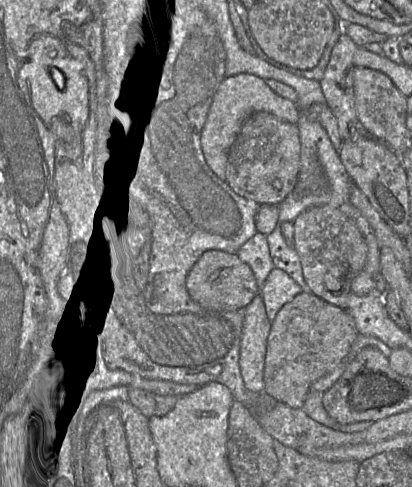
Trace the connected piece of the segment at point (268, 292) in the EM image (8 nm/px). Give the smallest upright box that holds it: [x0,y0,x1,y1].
[260,267,301,321]

